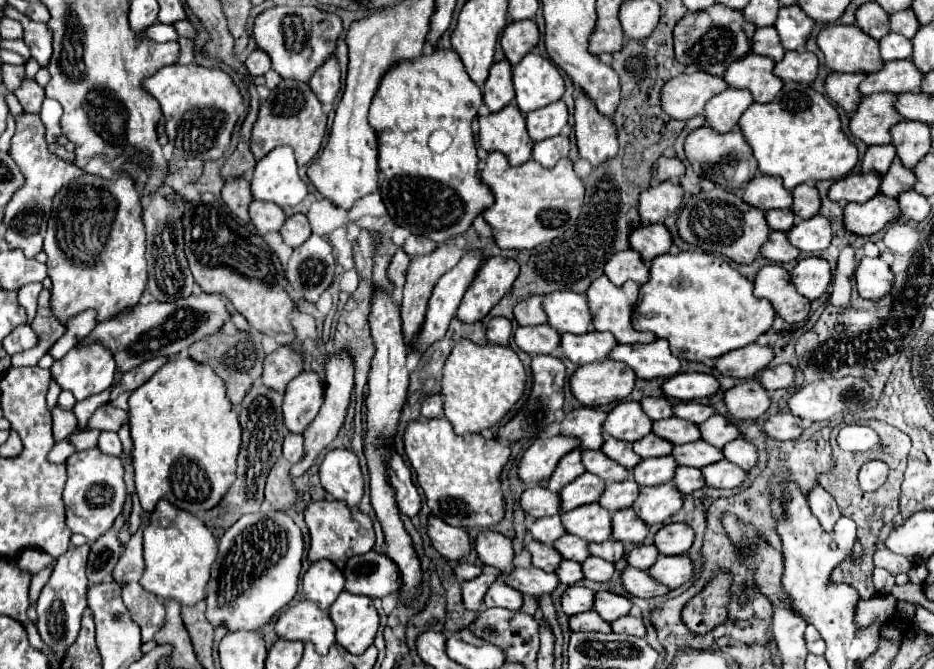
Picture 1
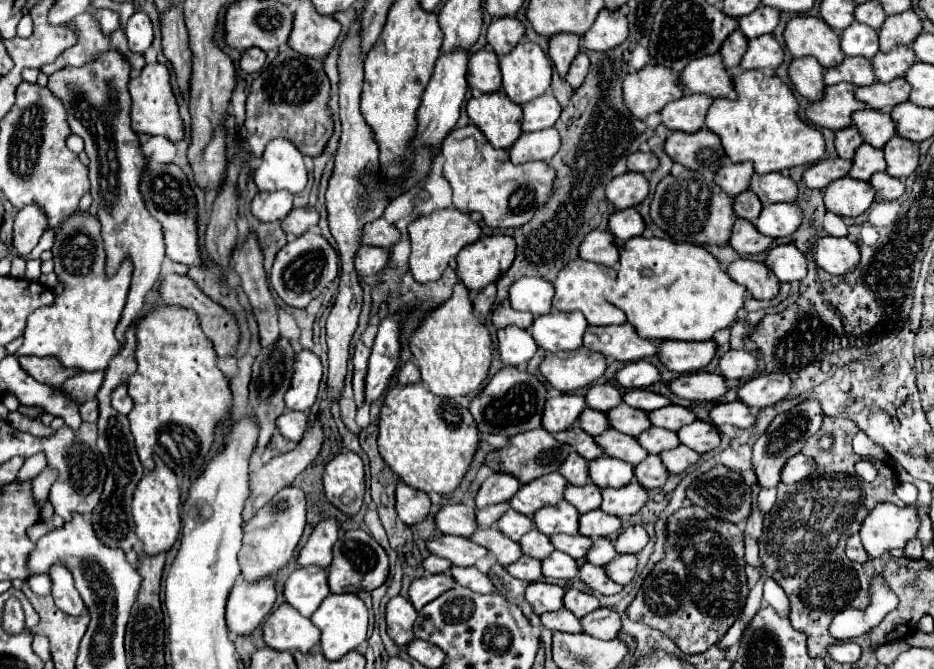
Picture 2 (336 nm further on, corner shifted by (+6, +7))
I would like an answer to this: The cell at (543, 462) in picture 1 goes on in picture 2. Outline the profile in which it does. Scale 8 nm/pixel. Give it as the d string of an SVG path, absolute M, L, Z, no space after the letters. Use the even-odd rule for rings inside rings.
M492 473L480 487L476 495L476 509L494 505L494 503L508 503L512 495L520 489L520 481L508 473Z

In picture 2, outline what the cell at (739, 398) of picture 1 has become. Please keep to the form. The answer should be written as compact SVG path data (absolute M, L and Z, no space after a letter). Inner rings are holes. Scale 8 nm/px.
M688 373L670 381L668 389L682 399L716 403L726 393L726 383L718 373Z

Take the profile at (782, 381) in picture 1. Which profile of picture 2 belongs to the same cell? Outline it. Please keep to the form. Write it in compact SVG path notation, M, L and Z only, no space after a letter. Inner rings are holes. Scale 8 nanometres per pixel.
M728 351L720 357L718 369L724 379L742 381L756 373L756 357L748 351Z

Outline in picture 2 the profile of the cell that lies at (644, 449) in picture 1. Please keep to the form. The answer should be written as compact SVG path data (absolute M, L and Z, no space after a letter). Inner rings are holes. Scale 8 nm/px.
M606 429L604 433L600 433L594 439L602 447L604 455L622 459L622 461L626 461L630 465L638 465L640 461L644 461L648 457L648 453L640 447L640 443L634 437L624 435L620 431L616 431L616 429Z

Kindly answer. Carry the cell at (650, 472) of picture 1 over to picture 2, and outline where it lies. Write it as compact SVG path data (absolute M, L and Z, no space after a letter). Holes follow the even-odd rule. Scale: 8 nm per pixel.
M598 457L588 463L588 477L600 489L604 487L622 487L628 485L634 477L634 467L626 461L612 457Z

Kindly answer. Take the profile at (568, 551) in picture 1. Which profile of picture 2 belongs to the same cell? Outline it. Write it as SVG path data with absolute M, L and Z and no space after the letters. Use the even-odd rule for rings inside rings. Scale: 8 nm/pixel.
M538 529L528 531L520 539L520 549L522 549L524 555L530 555L534 559L544 559L544 557L548 557L554 551L550 539L544 533L538 533Z

